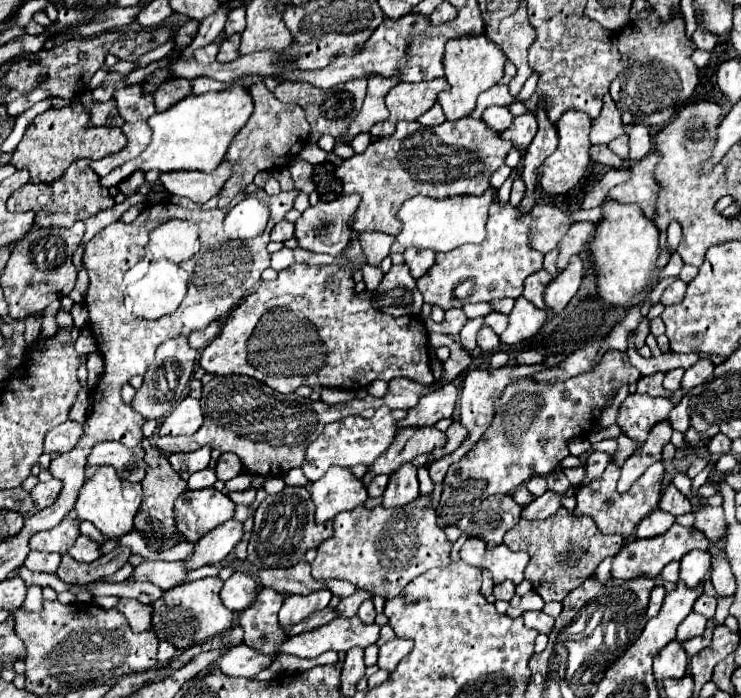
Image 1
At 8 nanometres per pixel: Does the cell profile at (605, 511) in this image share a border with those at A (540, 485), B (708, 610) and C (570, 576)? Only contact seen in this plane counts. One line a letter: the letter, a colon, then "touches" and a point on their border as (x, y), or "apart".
A: apart
B: apart
C: touches (597, 526)

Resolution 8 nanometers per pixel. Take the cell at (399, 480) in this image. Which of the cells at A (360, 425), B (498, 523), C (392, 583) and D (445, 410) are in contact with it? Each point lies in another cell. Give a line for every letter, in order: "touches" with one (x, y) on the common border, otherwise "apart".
A: apart
B: apart
C: touches (400, 506)
D: apart

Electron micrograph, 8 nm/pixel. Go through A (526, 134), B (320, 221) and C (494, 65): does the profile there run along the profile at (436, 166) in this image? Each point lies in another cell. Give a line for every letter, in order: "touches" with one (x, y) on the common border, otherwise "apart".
A: touches (506, 139)
B: touches (356, 209)
C: touches (458, 119)

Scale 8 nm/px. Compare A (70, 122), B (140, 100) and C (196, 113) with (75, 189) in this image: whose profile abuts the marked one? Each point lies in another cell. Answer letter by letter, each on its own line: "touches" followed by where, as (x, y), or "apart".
A: touches (44, 182)
B: touches (94, 170)
C: touches (101, 184)

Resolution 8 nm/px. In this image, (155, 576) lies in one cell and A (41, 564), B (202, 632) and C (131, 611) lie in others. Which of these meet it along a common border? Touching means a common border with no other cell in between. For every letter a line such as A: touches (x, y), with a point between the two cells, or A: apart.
A: apart
B: touches (175, 586)
C: apart

